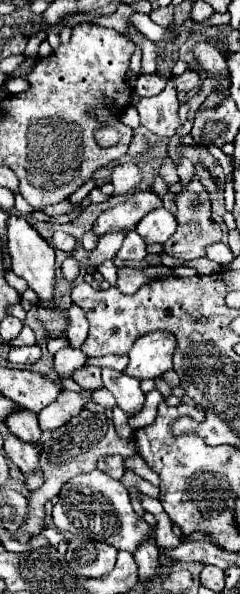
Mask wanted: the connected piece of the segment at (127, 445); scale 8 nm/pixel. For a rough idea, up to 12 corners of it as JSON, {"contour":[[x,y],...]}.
{"contour":[[83,409],[39,451],[45,483],[27,491],[19,533],[45,529],[45,503],[99,457],[135,455],[105,413]]}

